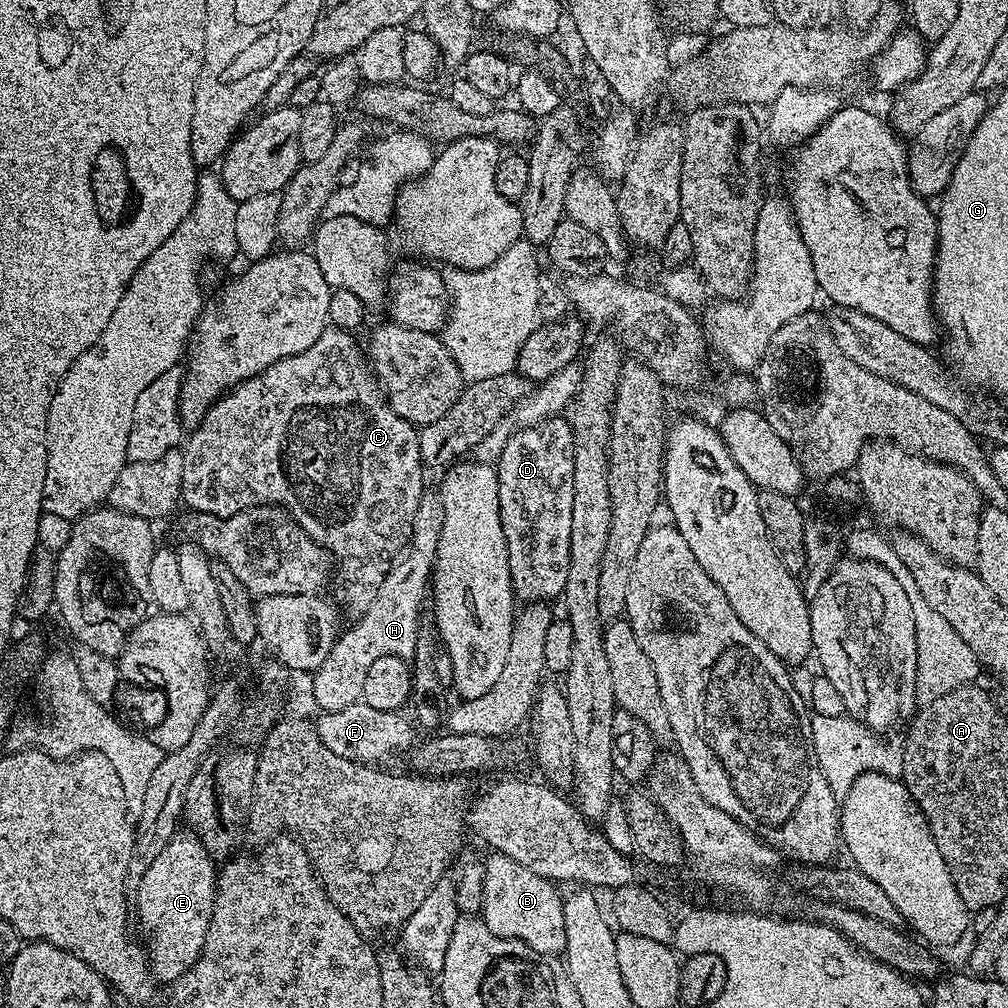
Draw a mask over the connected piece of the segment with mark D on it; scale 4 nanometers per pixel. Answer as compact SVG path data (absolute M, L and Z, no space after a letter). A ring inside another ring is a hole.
M556 418L547 424L529 426L514 433L494 464L512 589L520 602L536 602L544 598L540 596L559 597L568 573L576 443L567 419Z

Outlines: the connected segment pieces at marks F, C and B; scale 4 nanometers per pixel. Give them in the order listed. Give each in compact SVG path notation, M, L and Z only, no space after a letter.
M361 702L346 706L346 710L320 712L314 727L326 750L334 750L334 754L358 764L384 766L391 756L406 751L412 744L413 725L408 725L400 715L399 711L374 710L374 706Z
M331 326L325 328L324 332L318 338L318 342L314 342L314 346L310 346L310 350L302 350L302 354L294 354L290 358L282 358L278 362L274 362L266 370L262 370L257 376L252 376L249 380L243 380L240 384L236 385L231 392L220 397L215 404L209 408L208 413L204 416L204 421L198 425L197 428L191 429L189 438L187 437L186 443L183 445L182 451L184 454L184 465L182 466L182 486L180 487L180 494L183 503L189 504L193 508L193 513L199 514L202 512L209 512L211 516L233 516L238 514L243 508L252 508L256 504L274 504L292 513L292 516L302 526L302 530L306 530L306 534L310 534L310 538L317 540L323 548L327 548L329 553L334 557L335 563L338 565L338 572L340 568L340 577L336 580L336 596L339 607L352 615L352 618L359 618L363 612L370 606L370 602L374 602L376 591L382 586L382 582L386 578L386 574L392 569L392 561L395 560L396 555L408 545L408 539L412 533L414 526L414 514L418 514L418 506L420 499L426 494L424 488L424 472L426 473L426 465L424 460L420 457L420 434L419 431L411 424L409 420L403 420L401 416L395 416L392 412L392 407L388 405L387 399L382 395L381 389L378 387L377 381L370 378L370 368L366 363L365 353L356 345L356 340L351 331L342 328L333 328Z
M499 854L489 857L484 860L484 923L503 940L521 940L539 952L563 953L566 946L566 918L564 900L556 893L557 885L534 874L534 870L526 870L526 866L514 862L514 858Z

